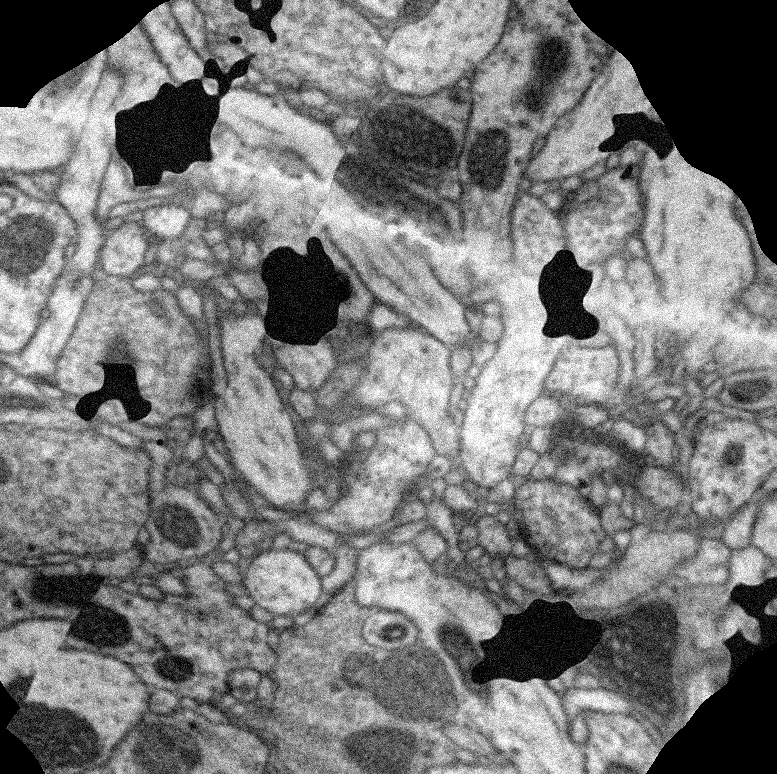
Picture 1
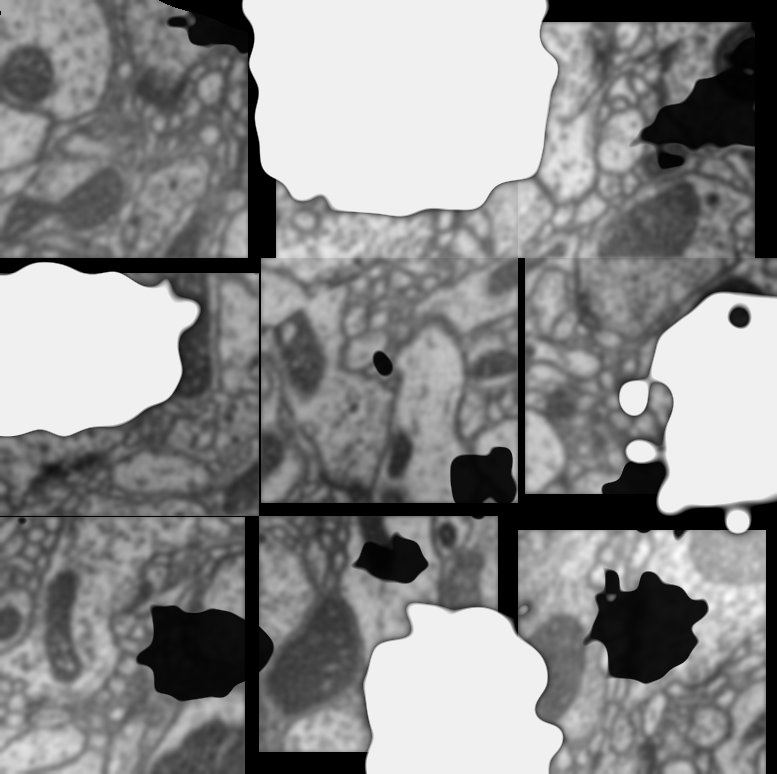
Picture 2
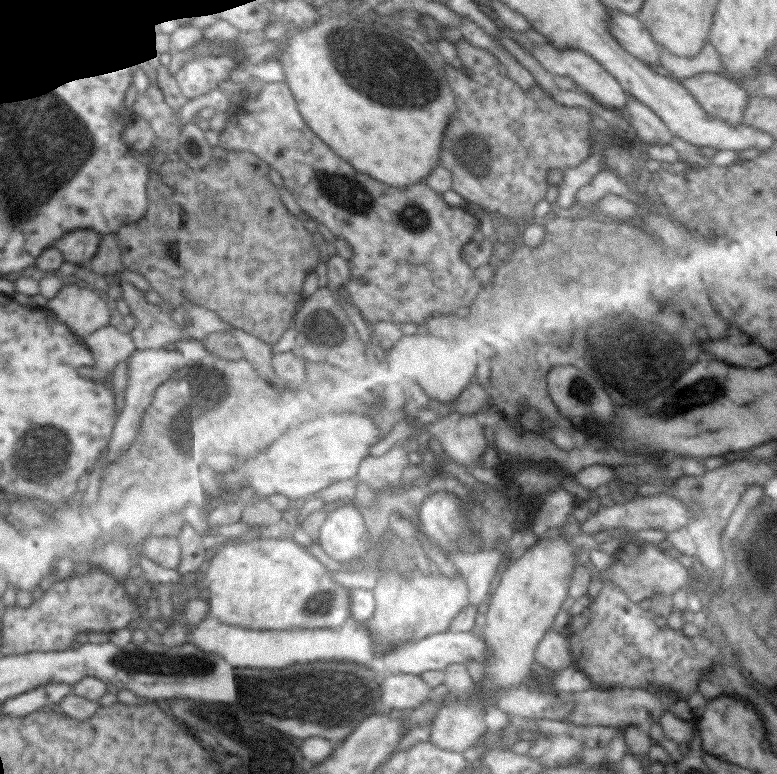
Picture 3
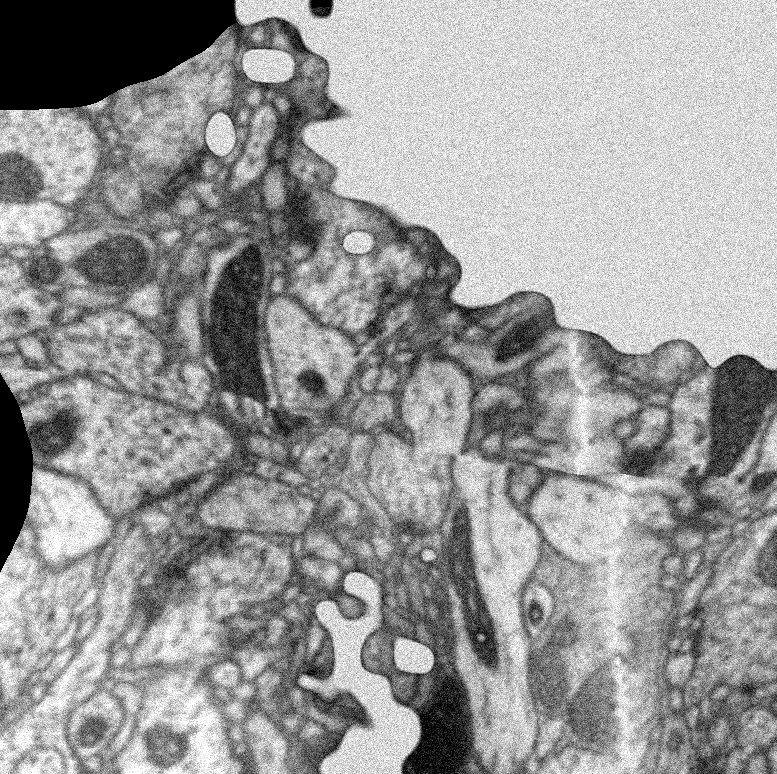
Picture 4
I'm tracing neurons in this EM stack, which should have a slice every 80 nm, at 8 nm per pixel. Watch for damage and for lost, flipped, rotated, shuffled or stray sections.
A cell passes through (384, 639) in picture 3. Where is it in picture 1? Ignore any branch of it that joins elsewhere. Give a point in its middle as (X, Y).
(415, 368)

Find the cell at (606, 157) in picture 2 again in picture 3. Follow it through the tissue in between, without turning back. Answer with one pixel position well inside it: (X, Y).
(84, 312)

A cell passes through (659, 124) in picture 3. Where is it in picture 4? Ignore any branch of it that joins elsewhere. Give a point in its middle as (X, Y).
(755, 729)

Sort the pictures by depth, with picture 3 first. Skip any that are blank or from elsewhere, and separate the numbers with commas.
3, 1, 4, 2

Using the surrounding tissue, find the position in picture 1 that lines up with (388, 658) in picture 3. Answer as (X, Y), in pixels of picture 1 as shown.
(426, 292)

